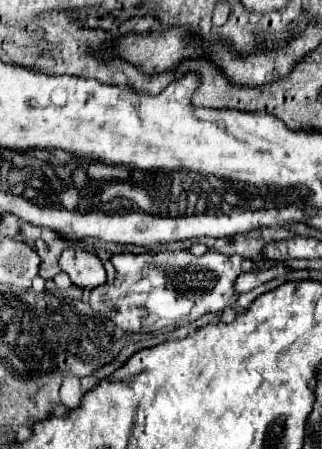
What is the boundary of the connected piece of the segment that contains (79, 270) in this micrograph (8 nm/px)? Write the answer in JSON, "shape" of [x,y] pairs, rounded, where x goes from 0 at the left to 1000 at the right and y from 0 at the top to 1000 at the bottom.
{"shape":[[[205,552],[186,570],[186,597],[236,637],[255,637],[267,650],[329,628],[329,601],[311,575],[273,557]]]}

